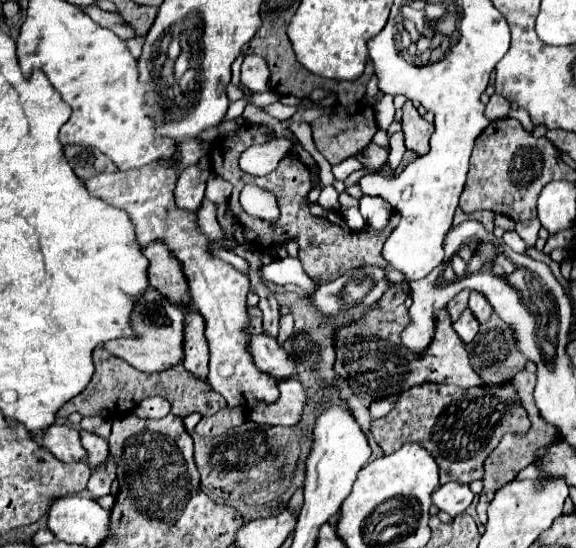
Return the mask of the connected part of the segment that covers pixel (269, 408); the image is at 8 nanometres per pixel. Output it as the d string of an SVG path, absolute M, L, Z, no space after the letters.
M283 378L277 380L279 398L271 404L259 402L249 412L249 420L257 424L277 424L277 426L293 426L299 422L303 404L305 404L305 392L297 378Z

